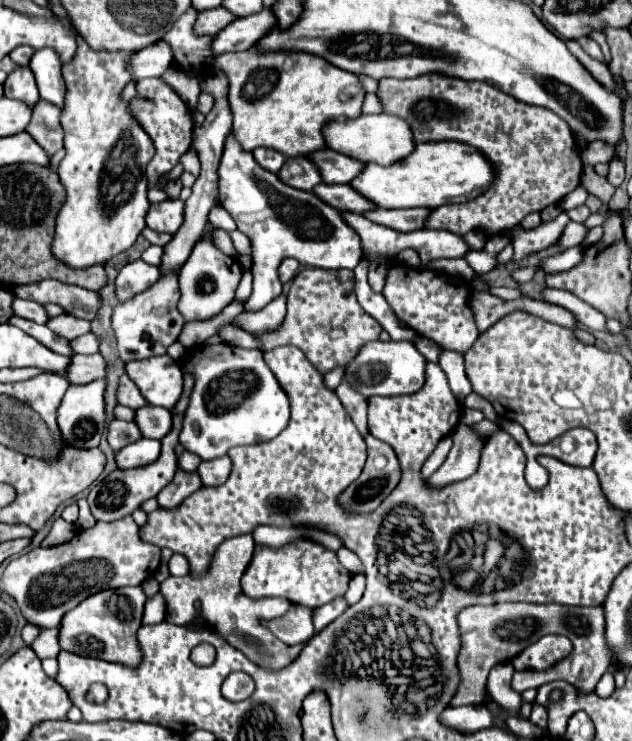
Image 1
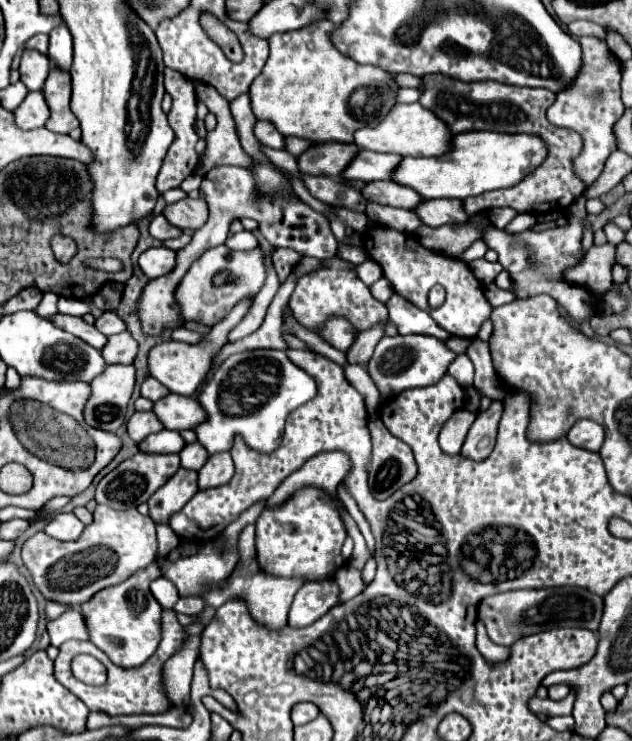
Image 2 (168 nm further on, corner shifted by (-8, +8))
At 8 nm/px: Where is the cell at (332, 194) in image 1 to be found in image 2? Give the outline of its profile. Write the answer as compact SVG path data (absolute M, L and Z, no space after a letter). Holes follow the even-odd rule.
M372 181L366 183L360 191L364 199L376 201L380 205L390 205L390 207L402 207L402 209L414 209L416 203L420 203L420 195L412 191L410 187L400 187L392 181Z

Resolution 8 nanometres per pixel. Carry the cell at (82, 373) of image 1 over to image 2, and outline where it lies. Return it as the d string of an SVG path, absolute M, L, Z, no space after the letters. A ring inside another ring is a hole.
M120 333L120 335L112 335L108 337L106 345L102 347L102 357L108 365L120 363L120 365L130 365L136 357L136 341L130 337L130 333Z

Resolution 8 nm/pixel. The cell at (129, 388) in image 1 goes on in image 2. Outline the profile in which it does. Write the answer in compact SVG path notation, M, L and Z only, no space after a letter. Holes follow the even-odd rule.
M146 377L140 385L140 395L150 399L150 401L158 401L162 399L164 395L168 395L168 389L164 385L160 385L154 377Z

